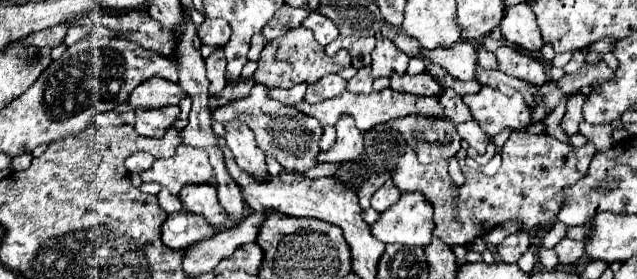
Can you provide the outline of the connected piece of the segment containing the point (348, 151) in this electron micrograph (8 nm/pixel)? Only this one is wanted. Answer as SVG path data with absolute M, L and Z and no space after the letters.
M342 114L342 118L336 124L336 142L328 152L320 152L318 156L318 164L326 162L346 162L346 160L358 160L362 150L364 150L364 142L362 142L362 132L354 126L354 118L350 118L350 114Z

